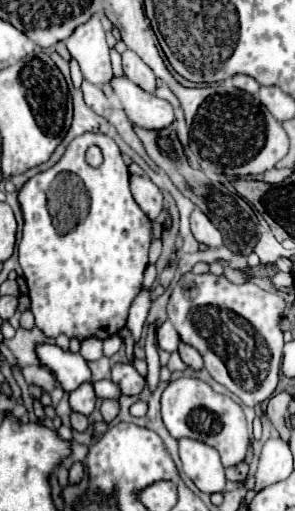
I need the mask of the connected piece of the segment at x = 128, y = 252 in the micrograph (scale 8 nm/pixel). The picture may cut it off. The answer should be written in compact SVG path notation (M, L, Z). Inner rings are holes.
M83 133L75 137L65 149L63 157L53 167L31 177L23 185L23 189L19 191L19 205L25 219L23 237L19 243L19 263L27 279L35 325L47 337L57 337L59 333L65 333L67 337L79 339L107 339L109 335L119 333L127 323L129 307L141 291L143 273L149 265L147 255L151 245L151 221L135 203L129 191L129 171L121 159L121 151L115 141L103 133ZM91 145L99 147L103 153L103 163L99 167L91 167L85 161L85 153Z

